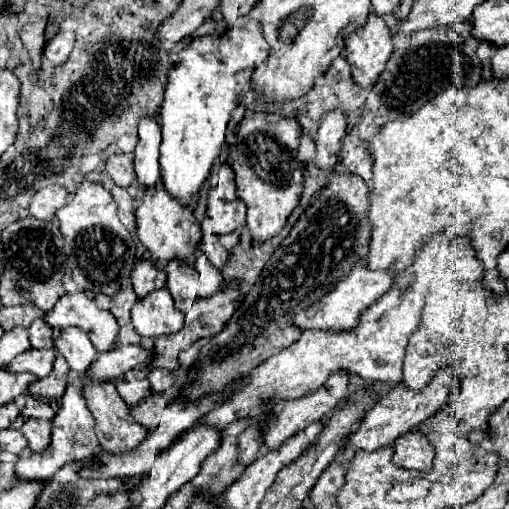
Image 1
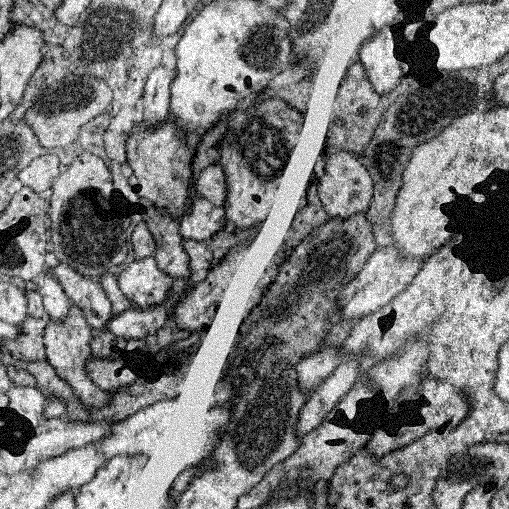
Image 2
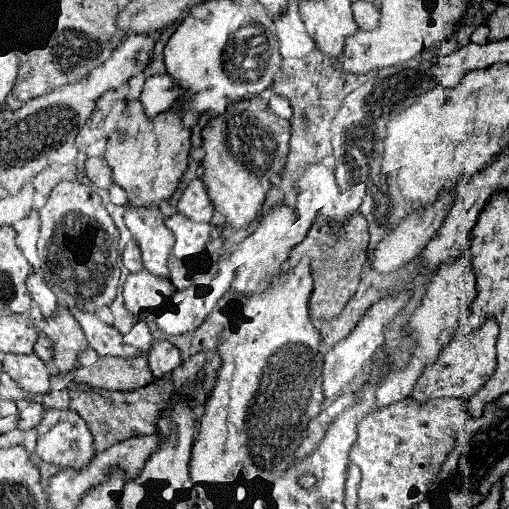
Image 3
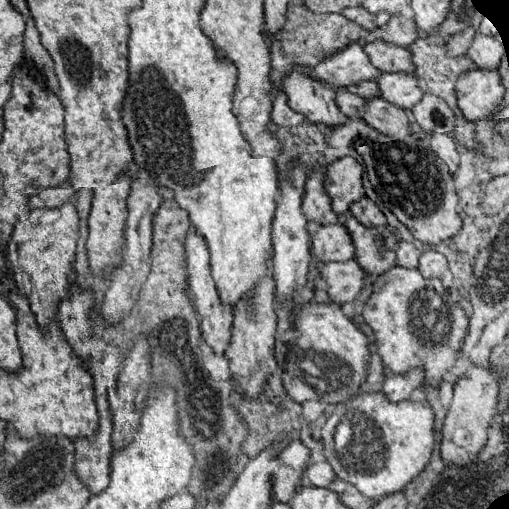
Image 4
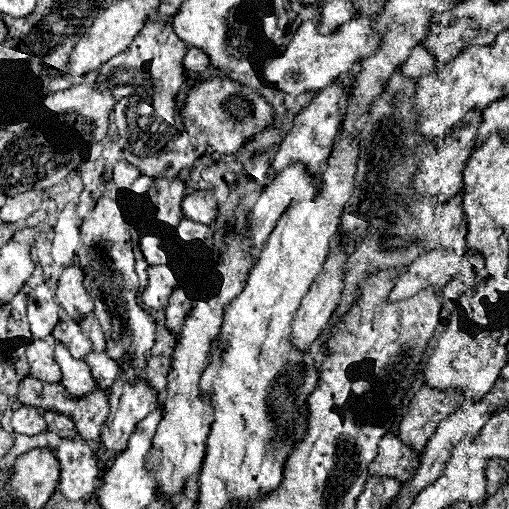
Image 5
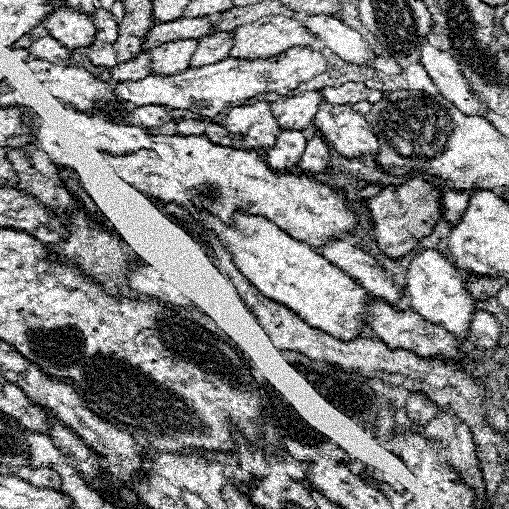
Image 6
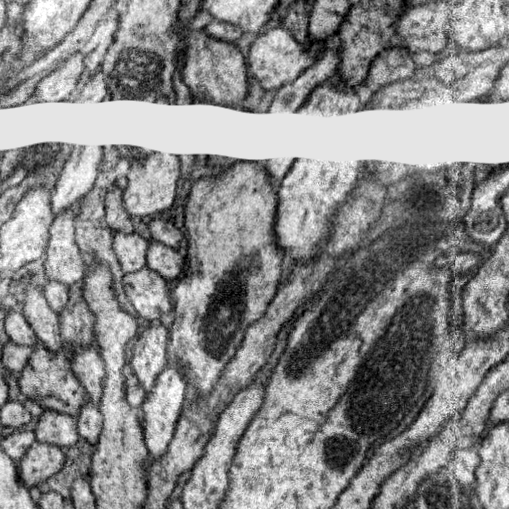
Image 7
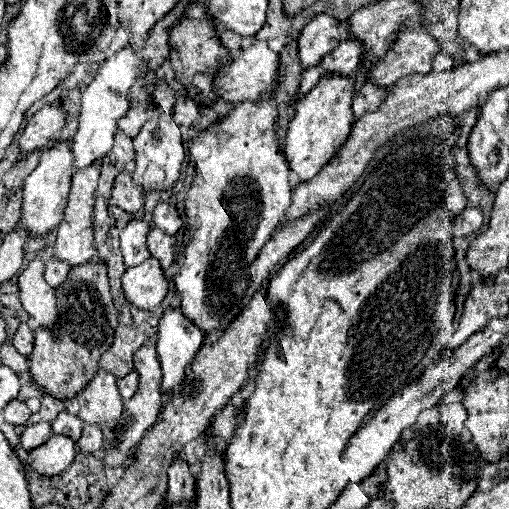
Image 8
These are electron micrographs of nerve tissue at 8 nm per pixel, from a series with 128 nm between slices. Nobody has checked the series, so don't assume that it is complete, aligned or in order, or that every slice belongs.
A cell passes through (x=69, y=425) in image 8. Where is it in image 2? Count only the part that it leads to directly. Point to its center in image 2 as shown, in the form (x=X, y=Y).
(x=20, y=378)

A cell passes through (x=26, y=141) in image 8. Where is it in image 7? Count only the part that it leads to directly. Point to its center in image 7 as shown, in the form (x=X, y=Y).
(x=53, y=90)

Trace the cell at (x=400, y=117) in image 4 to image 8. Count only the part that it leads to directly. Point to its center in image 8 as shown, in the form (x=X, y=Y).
(x=75, y=235)

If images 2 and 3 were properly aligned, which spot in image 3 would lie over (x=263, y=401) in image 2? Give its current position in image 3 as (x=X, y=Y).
(x=274, y=387)

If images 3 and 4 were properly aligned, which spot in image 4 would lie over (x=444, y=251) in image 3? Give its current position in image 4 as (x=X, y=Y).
(x=104, y=333)

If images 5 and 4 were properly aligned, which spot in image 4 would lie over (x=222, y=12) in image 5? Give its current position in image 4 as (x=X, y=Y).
(x=389, y=455)

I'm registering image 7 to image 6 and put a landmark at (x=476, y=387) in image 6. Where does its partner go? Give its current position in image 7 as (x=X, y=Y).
(x=390, y=0)

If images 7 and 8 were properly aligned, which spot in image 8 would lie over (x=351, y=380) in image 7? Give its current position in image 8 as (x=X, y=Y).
(x=344, y=347)

